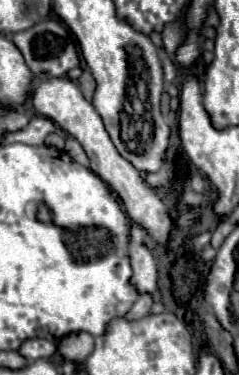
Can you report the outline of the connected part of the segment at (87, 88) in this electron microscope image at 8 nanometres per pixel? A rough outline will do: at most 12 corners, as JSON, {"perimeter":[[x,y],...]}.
{"perimeter":[[83,67],[81,77],[77,79],[81,93],[91,101],[95,91],[95,79],[89,69]]}

